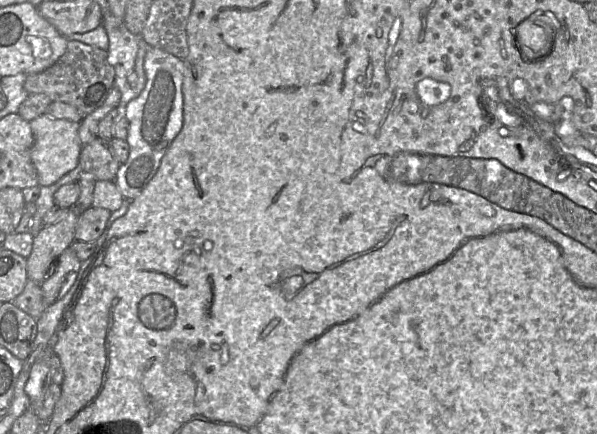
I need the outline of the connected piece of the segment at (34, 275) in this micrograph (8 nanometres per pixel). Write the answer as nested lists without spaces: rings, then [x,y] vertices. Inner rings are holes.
[[[70,208],[63,219],[46,225],[34,236],[33,249],[27,257],[29,280],[40,285],[53,274],[60,255],[76,240],[79,215],[76,208]]]

